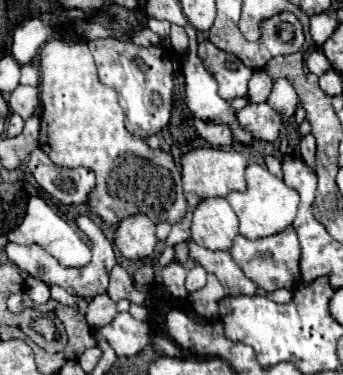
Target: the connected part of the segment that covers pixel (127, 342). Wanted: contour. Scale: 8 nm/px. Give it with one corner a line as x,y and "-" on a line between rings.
118,313
114,321
94,329
96,339
104,339
120,357
132,357
146,347
146,335
150,327
144,321
136,321
130,313

